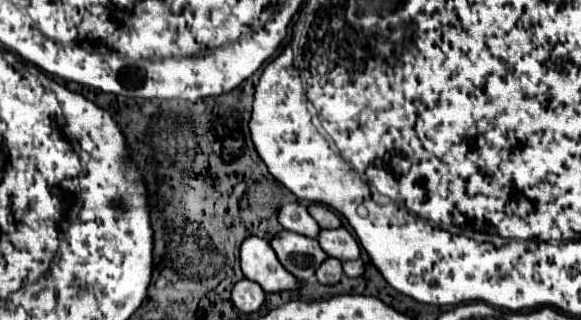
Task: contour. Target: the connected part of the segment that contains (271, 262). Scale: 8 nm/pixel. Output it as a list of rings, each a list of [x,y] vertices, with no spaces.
[[[247,236],[241,244],[241,270],[245,278],[257,282],[265,292],[293,290],[299,286],[297,278],[279,264],[269,242],[257,236]]]

